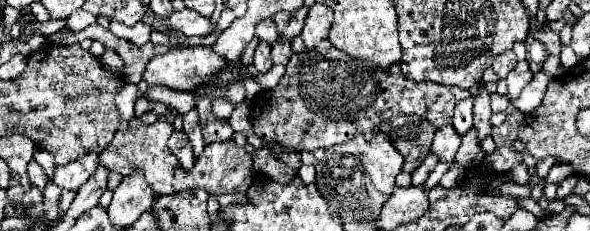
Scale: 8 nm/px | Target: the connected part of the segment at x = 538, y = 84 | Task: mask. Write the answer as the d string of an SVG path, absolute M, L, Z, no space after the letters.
M537 73L535 77L533 77L533 81L525 87L525 91L521 93L521 97L519 99L509 99L509 103L515 107L515 109L519 109L519 111L523 111L523 113L533 113L535 111L535 107L541 103L541 99L543 99L543 95L545 95L545 87L547 87L547 83L551 81L553 77L549 77L547 73Z

